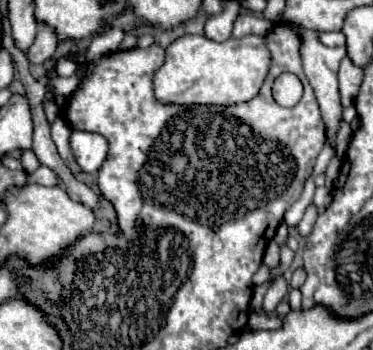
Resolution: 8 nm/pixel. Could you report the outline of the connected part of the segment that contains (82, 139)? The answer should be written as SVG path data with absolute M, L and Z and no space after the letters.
M72 130L70 134L70 148L84 172L96 172L108 154L108 142L100 134Z

